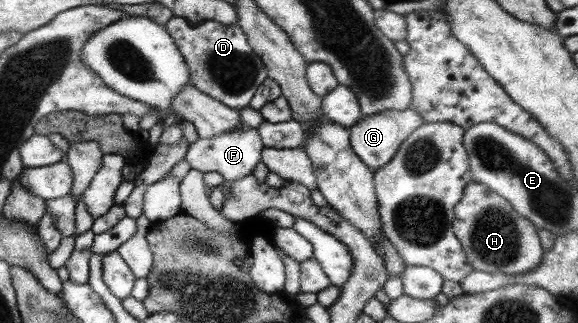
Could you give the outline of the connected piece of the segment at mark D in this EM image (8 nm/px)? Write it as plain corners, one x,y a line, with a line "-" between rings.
171,16
163,29
173,39
188,70
189,84
197,91
216,99
229,109
243,109
257,86
267,78
262,62
237,24
223,25
217,21
190,22
183,17

